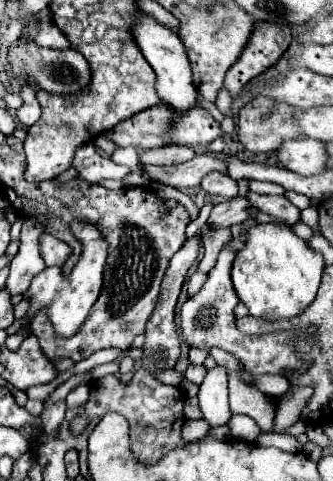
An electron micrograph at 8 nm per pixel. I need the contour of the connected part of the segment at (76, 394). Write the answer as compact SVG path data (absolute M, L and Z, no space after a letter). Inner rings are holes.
M88 382L80 383L80 385L76 385L70 393L68 393L68 397L66 397L66 403L68 403L68 407L76 407L76 405L84 405L87 403L90 396L90 385Z

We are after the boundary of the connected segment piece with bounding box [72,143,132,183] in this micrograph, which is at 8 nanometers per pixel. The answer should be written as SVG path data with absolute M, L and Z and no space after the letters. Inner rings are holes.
M84 143L76 149L72 167L78 169L78 179L98 183L100 179L124 179L132 173L130 167L116 165L110 157L102 157L94 143Z

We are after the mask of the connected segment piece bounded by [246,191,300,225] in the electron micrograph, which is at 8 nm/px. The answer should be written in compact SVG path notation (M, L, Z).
M248 191L246 199L252 203L252 207L272 217L284 219L284 223L288 225L294 225L296 221L300 221L300 211L284 195L260 195L260 193Z

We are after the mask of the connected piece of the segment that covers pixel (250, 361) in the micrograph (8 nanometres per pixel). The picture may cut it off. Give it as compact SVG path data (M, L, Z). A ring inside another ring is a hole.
M224 247L216 267L208 273L208 279L200 293L192 299L188 299L182 305L180 311L180 327L182 337L188 341L188 345L196 345L202 349L222 347L224 351L232 353L236 359L240 359L242 367L252 375L264 375L264 373L280 373L290 369L302 369L302 361L294 353L294 345L290 343L290 333L270 333L266 337L250 339L248 335L242 335L234 325L234 307L238 303L238 295L230 281L230 265L234 263L236 249Z

